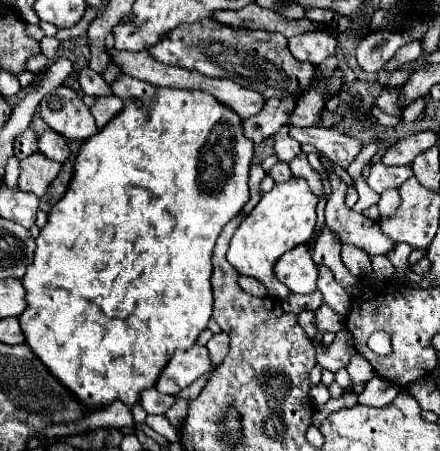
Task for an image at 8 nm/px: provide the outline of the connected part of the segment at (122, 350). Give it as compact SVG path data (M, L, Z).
M125 73L117 75L117 79L111 83L111 91L119 99L123 99L123 109L101 131L83 141L73 163L73 177L67 185L67 191L61 201L51 207L47 225L35 239L37 251L33 267L29 267L23 277L27 309L21 315L21 327L25 333L25 343L49 367L49 371L65 387L69 387L91 411L99 405L109 405L115 399L121 399L129 407L137 403L139 393L155 385L161 369L171 359L171 355L177 349L193 347L199 333L207 327L213 313L211 253L215 247L215 239L219 237L225 223L229 223L249 201L249 169L255 157L255 143L245 137L243 119L233 109L227 109L227 105L223 105L221 101L215 101L215 97L211 97L209 93L165 89L139 81Z

